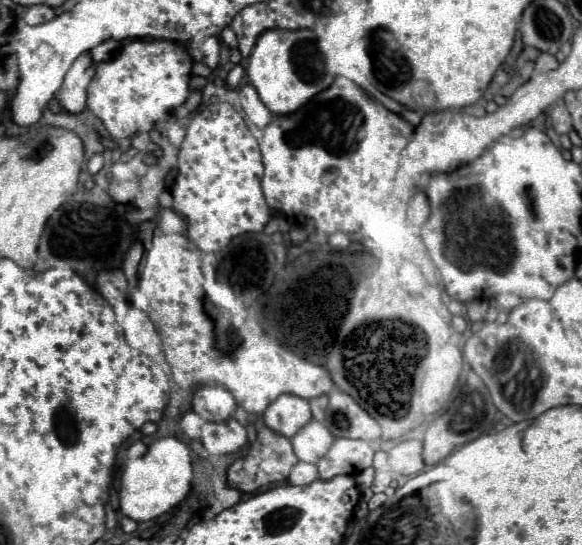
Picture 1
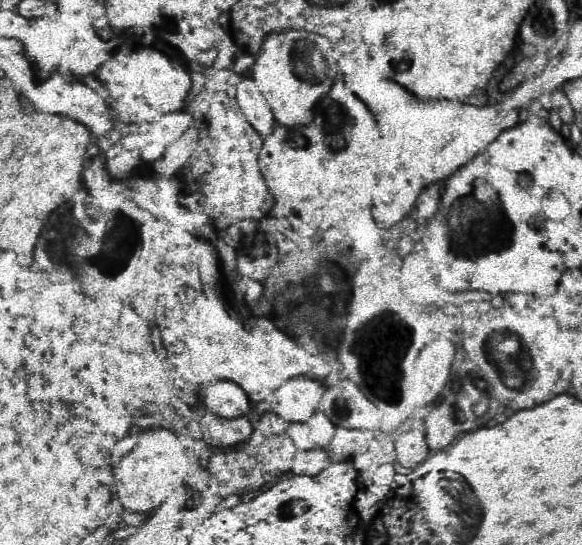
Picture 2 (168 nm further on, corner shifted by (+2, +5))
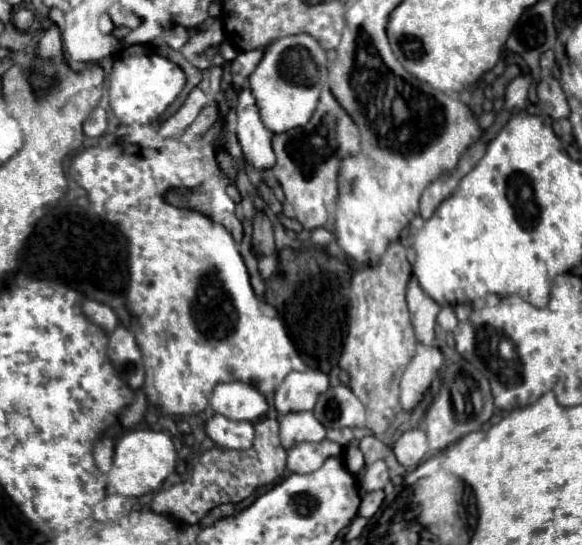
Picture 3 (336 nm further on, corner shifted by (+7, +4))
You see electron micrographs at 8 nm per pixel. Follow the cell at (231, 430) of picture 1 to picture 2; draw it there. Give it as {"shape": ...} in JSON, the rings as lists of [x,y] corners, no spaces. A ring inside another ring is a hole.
{"shape":[[[205,412],[201,416],[201,424],[203,424],[203,438],[213,448],[225,448],[225,446],[241,444],[251,434],[251,424],[245,416],[225,420],[225,418],[219,418],[211,412]]]}

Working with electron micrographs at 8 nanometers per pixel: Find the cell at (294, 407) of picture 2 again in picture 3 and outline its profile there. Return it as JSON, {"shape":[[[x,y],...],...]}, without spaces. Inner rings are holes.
{"shape":[[[318,369],[292,371],[278,385],[274,405],[280,415],[290,411],[312,411],[320,393],[328,389],[328,375]]]}

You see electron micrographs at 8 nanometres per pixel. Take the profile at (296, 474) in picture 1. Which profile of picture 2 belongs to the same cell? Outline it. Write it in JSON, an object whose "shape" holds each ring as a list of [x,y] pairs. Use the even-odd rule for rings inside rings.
{"shape":[[[309,450],[309,452],[297,452],[293,458],[291,472],[293,474],[305,474],[305,476],[315,476],[319,474],[325,466],[329,464],[327,456],[323,450]]]}

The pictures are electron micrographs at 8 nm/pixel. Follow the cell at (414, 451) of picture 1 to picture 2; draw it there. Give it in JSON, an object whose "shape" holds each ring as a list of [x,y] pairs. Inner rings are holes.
{"shape":[[[413,430],[399,434],[395,440],[395,454],[397,454],[397,462],[405,468],[415,468],[417,464],[421,464],[429,456],[423,434]]]}

